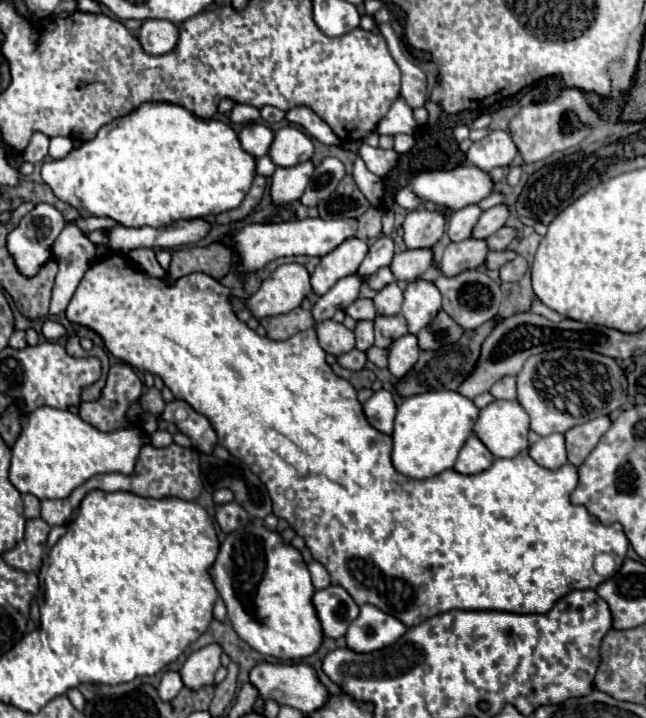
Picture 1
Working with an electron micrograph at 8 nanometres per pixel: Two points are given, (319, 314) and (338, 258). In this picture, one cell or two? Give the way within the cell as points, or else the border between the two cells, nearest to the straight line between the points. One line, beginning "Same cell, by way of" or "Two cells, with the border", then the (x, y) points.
Two cells, with the border (315, 299), (328, 293), (337, 284), (337, 281), (340, 281), (343, 277), (348, 277), (358, 272)

